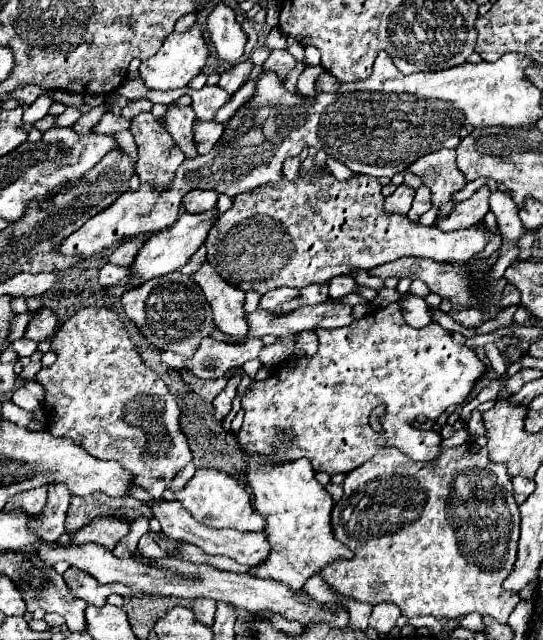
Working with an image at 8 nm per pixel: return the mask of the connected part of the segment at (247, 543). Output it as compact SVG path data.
M156 501L156 503L150 503L150 507L154 511L154 517L160 521L166 537L198 545L208 555L226 555L248 567L262 565L270 555L270 543L268 543L264 531L234 531L234 529L206 527L206 525L198 523L196 519L192 519L192 515L180 503L174 503L174 501Z

